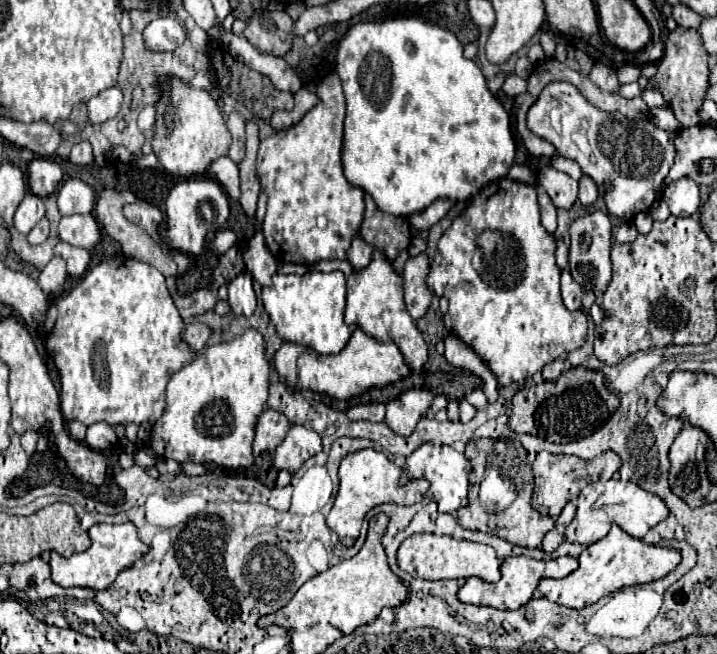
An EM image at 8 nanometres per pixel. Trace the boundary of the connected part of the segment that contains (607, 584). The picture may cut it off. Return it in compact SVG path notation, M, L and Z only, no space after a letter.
M614 525L604 539L588 545L580 553L578 561L580 561L580 567L572 571L568 577L542 579L538 585L538 591L558 605L582 609L622 587L650 583L668 575L680 563L680 551L660 547L660 545L650 545L644 539L636 539L628 535L624 529L620 529L618 525Z

